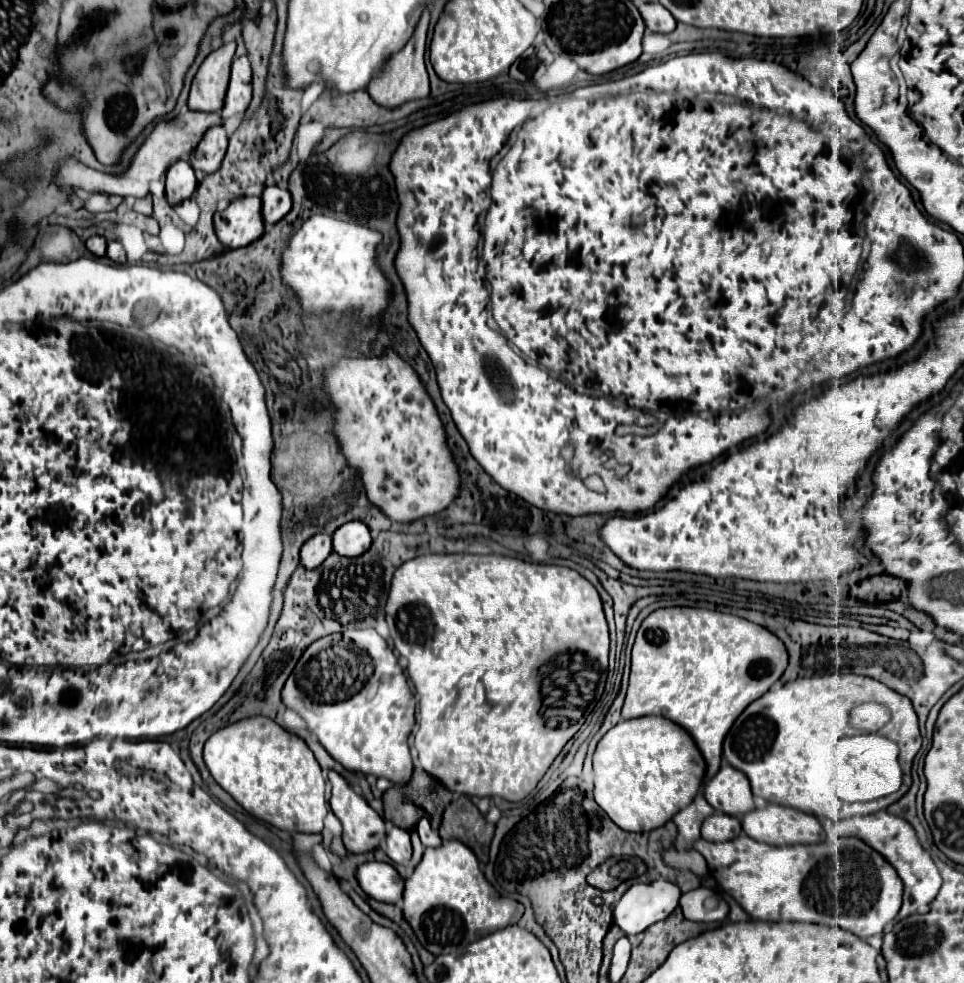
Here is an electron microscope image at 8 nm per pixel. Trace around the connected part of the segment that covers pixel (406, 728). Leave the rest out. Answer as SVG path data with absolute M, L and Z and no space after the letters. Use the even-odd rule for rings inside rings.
M373 628L345 630L343 634L329 634L313 642L303 652L283 688L283 704L295 710L307 722L307 728L319 738L333 760L337 760L347 770L387 778L401 786L409 782L413 764L407 738L415 724L415 698L407 686L407 678L395 654Z

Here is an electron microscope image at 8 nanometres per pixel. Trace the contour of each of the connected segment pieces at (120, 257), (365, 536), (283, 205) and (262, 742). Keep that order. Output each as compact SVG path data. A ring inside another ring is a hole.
M109 242L109 244L107 244L107 256L109 256L113 262L117 262L117 264L125 264L125 262L127 262L125 250L123 250L121 242Z
M349 522L333 532L333 552L345 558L361 556L371 546L369 528L363 522Z
M267 186L261 196L261 216L267 226L277 224L291 210L291 194L279 186Z
M253 716L217 730L205 742L203 760L215 782L255 818L261 818L287 832L315 834L323 830L323 820L329 812L329 806L325 802L325 778L321 774L321 766L317 764L309 746L299 736L287 732L275 720L269 720L265 716Z

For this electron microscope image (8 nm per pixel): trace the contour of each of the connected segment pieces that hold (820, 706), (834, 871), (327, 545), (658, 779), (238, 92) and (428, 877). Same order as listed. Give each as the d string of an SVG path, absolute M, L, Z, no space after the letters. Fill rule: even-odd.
M827 674L801 678L769 690L749 704L725 738L723 756L749 778L753 796L813 816L845 820L885 810L897 802L911 786L911 766L919 748L921 734L917 714L905 696L865 676ZM865 702L889 706L891 720L883 730L868 733L851 724L851 704ZM899 764L903 768L903 784Z
M741 834L729 842L701 840L697 842L695 850L705 856L709 870L713 878L721 884L721 888L731 894L741 904L741 908L755 920L827 924L853 932L859 938L867 938L883 932L885 924L891 922L901 908L901 878L897 876L895 868L861 838L831 836L827 838L827 842L813 846L769 846L749 838L747 834Z
M315 534L301 546L299 552L299 564L307 570L315 570L323 564L323 560L331 554L331 536L327 534Z
M663 716L623 720L597 744L593 754L595 802L607 816L628 832L650 832L669 822L697 796L705 758L691 734Z
M239 56L233 60L231 68L231 82L225 98L225 106L221 110L223 118L243 114L249 108L253 96L253 86L251 86L251 64L247 56Z
M459 840L443 842L439 848L427 848L423 860L405 882L403 912L419 942L435 956L463 954L465 948L509 924L517 924L523 906L517 900L503 898L487 882L477 856Z

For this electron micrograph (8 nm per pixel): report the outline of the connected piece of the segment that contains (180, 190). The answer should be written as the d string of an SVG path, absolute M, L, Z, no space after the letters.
M179 160L167 170L167 200L171 206L177 206L183 200L191 198L195 188L197 188L197 180L189 162Z

